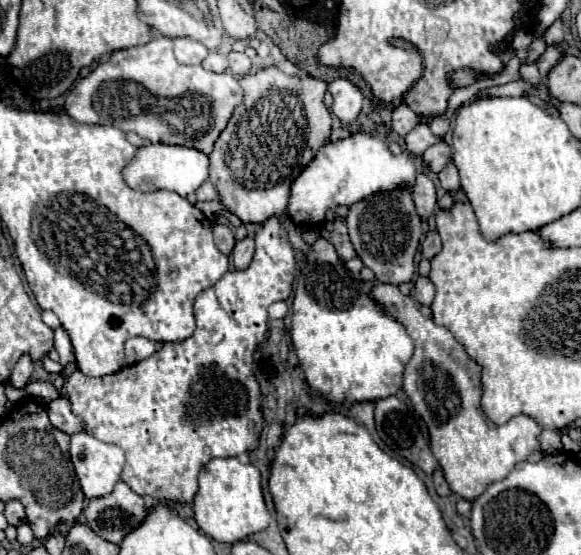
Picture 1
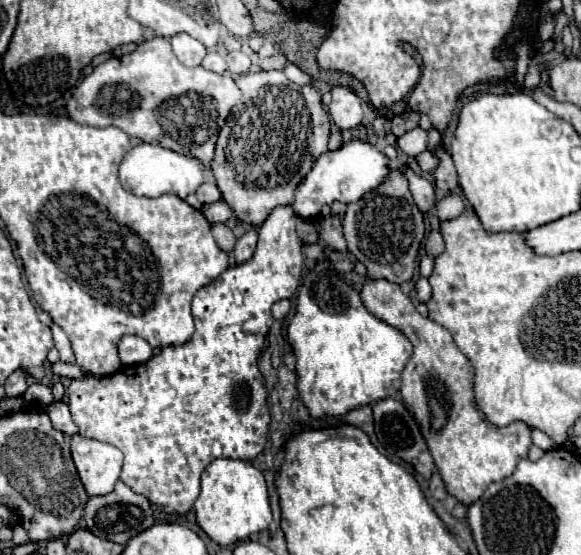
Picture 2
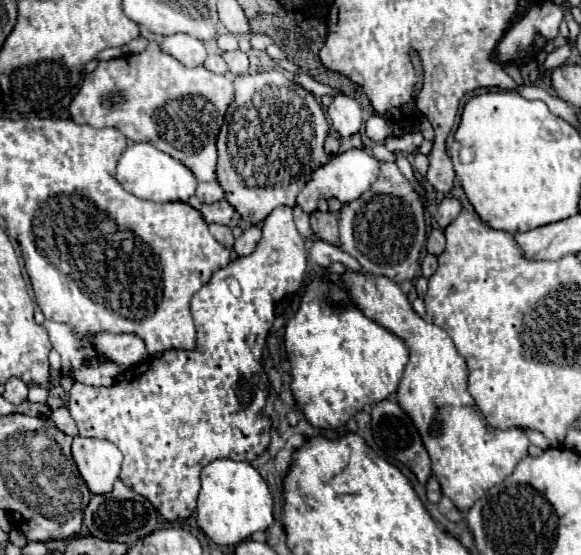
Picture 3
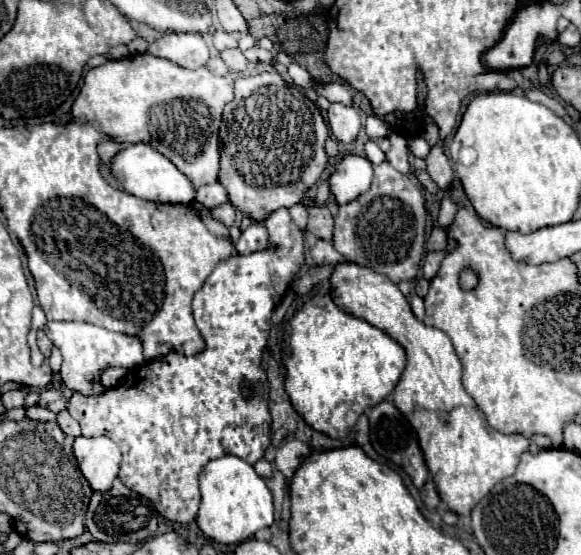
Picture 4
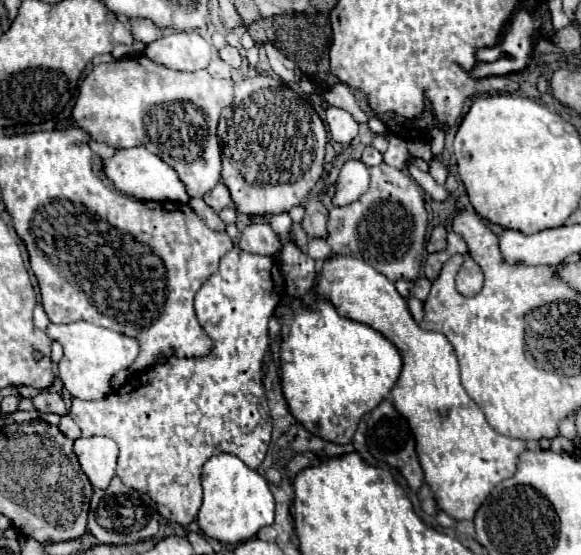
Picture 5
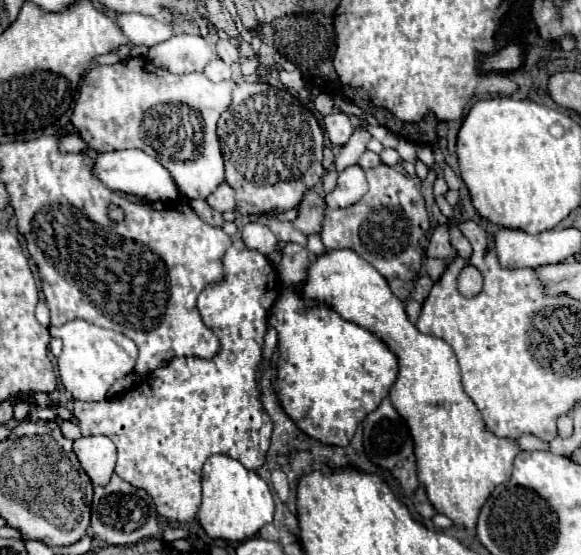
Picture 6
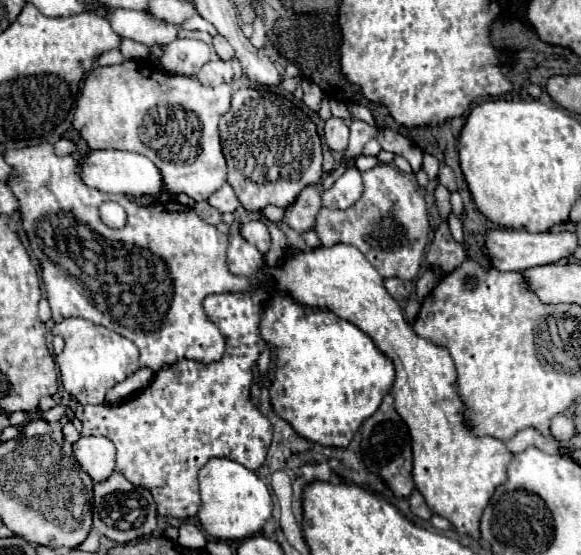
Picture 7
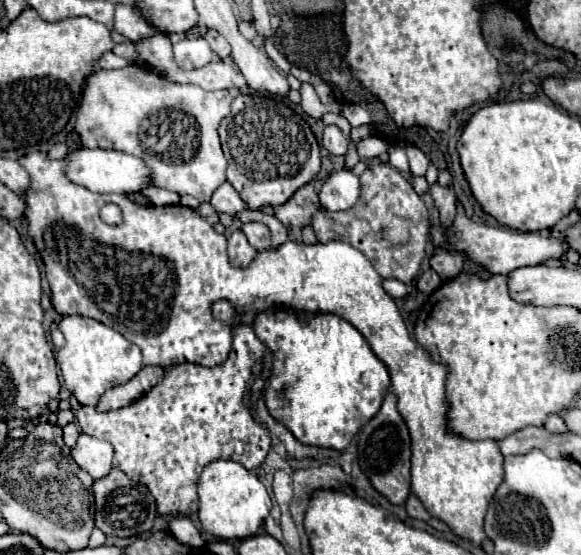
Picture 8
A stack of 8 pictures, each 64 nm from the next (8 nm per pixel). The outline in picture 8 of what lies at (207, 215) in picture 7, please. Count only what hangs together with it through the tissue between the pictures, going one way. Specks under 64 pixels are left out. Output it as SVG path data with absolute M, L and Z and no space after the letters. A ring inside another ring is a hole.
M202 202L202 204L198 206L198 214L200 214L204 220L208 220L210 224L216 224L216 222L218 222L218 212L212 208L210 202Z

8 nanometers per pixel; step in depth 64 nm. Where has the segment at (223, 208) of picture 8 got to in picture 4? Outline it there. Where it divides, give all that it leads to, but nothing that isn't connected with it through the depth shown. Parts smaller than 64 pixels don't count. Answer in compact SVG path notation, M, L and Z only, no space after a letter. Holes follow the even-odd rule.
M214 182L214 184L200 186L196 190L196 200L200 204L204 204L206 208L214 208L214 206L220 206L220 204L228 202L228 192L220 182Z

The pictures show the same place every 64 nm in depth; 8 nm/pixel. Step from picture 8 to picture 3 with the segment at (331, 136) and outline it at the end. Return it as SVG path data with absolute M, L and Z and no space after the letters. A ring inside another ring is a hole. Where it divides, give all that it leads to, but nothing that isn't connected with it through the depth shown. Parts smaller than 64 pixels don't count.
M336 94L328 106L328 118L332 120L332 126L338 130L338 134L348 138L362 126L362 108L352 96Z

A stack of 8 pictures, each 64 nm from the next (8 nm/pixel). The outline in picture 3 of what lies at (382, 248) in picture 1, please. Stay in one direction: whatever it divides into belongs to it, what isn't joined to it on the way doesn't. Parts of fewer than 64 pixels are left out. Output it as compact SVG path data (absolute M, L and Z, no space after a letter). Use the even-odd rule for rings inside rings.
M384 162L380 168L378 180L372 184L368 192L364 192L358 200L344 204L340 212L340 240L342 240L342 250L354 256L360 264L364 274L368 276L386 276L398 284L404 280L412 280L418 270L418 258L420 258L420 248L426 242L426 220L424 220L424 206L410 186L410 182L402 176L396 164Z

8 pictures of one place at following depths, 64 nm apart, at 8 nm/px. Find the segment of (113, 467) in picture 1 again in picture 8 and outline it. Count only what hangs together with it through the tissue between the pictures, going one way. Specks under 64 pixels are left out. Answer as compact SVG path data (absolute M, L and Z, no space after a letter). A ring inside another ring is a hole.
M80 434L76 446L72 448L72 458L76 460L76 464L94 480L104 478L112 470L112 456L114 450L110 442L88 434Z

